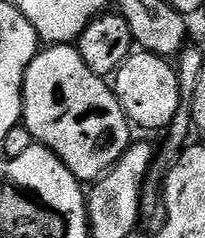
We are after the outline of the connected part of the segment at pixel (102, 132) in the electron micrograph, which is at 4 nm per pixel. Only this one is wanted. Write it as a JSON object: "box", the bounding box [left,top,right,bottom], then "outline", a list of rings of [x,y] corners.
{"box":[22,43,133,181],"outline":[[[66,43],[47,45],[33,57],[23,77],[22,126],[29,129],[32,140],[40,147],[47,147],[80,181],[94,181],[107,174],[133,142],[132,124],[121,109],[114,90],[102,75],[93,73],[81,61],[78,46]]]}

